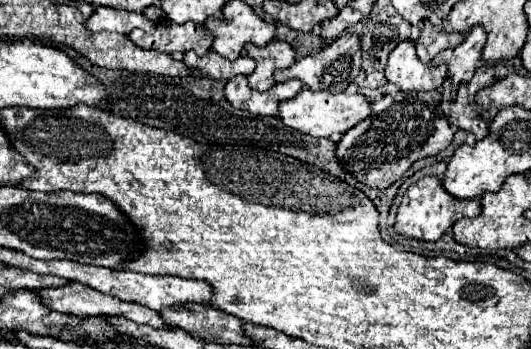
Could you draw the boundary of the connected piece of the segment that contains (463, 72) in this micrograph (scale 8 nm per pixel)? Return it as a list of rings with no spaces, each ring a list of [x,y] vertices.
[[[475,26],[457,48],[443,50],[435,58],[435,64],[439,64],[439,62],[447,64],[449,76],[455,86],[469,82],[473,78],[475,70],[481,66],[483,46],[485,46],[485,30],[481,26]]]

